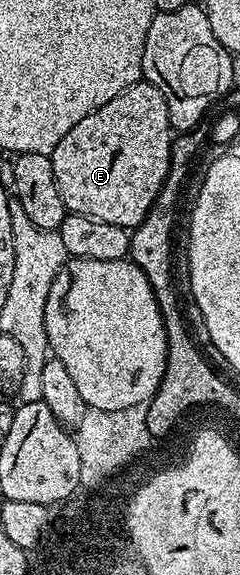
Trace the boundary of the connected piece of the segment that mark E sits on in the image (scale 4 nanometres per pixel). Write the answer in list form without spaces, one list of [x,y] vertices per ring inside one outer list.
[[[144,81],[133,83],[107,105],[87,113],[55,145],[51,156],[55,185],[59,185],[66,212],[107,221],[107,225],[137,227],[163,189],[174,138],[163,93]]]

